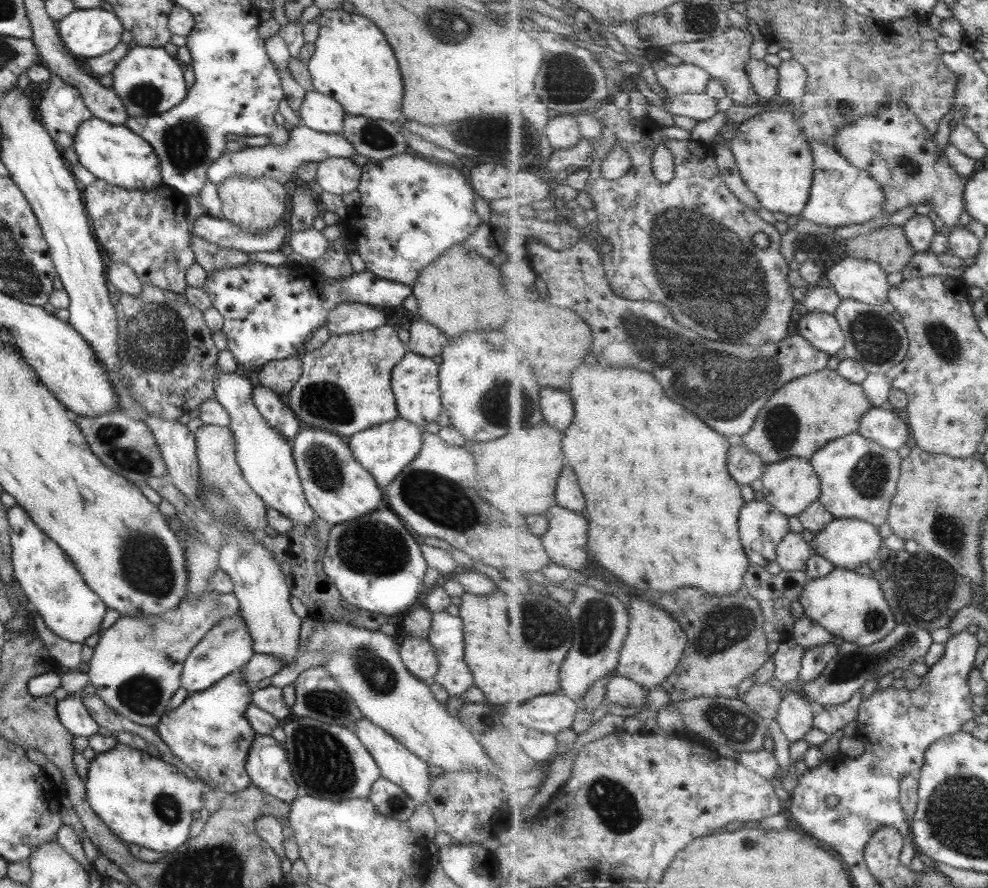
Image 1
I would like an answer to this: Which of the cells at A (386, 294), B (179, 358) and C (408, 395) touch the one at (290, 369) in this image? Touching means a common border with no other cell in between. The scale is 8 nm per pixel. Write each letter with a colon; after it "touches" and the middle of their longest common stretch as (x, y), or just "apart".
A: touches (277, 359)
B: apart
C: apart

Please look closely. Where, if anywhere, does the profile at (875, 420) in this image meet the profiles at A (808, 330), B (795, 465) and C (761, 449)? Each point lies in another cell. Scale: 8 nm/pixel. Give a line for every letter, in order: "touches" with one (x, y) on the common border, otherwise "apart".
A: apart
B: apart
C: touches (863, 416)

